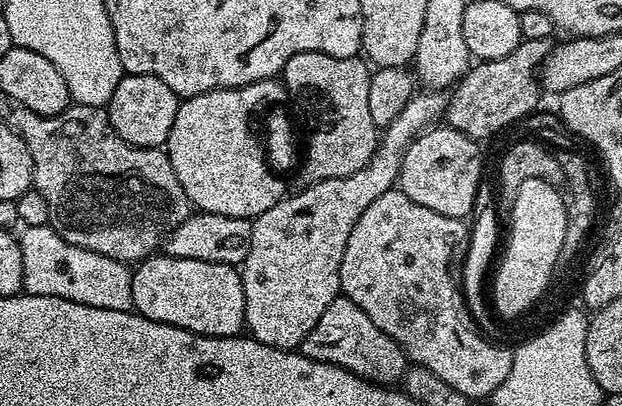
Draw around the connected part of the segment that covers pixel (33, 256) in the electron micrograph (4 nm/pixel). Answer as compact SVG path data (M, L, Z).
M49 224L42 227L27 227L24 234L19 234L22 251L22 279L24 293L30 295L46 295L58 299L70 299L74 303L82 303L90 307L102 307L106 311L129 312L132 309L132 269L125 262L115 261L101 253L86 251L74 243L66 243Z

